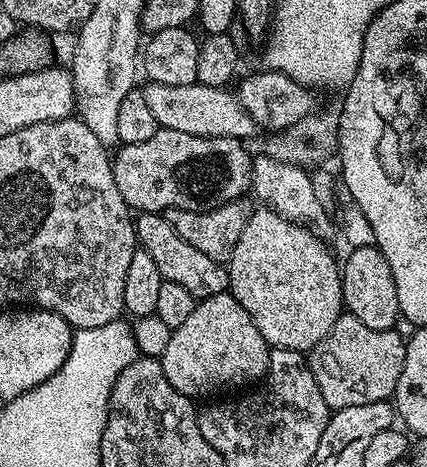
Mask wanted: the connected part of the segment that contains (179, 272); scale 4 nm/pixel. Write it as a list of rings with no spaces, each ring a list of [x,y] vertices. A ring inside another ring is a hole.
[[[142,212],[135,217],[136,243],[154,260],[163,281],[182,286],[193,295],[195,301],[213,298],[229,291],[228,270],[225,265],[214,262],[214,258],[202,254],[202,250],[190,246],[186,238],[178,235],[178,230],[170,226],[167,215],[158,212]]]

